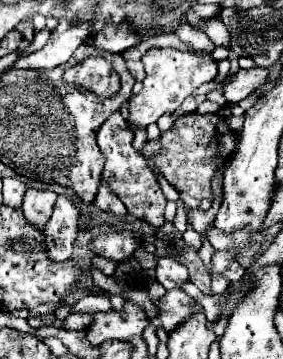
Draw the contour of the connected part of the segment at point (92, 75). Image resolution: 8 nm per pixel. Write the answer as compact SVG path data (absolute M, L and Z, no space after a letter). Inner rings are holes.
M87 57L75 67L69 67L63 75L65 83L81 85L87 91L93 91L101 99L113 97L121 89L119 75L111 67L111 63L103 57Z

